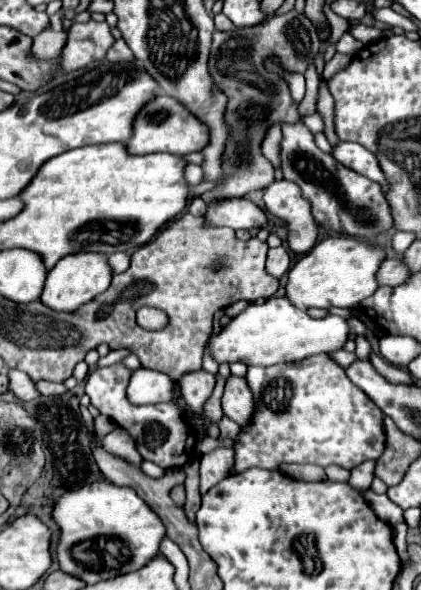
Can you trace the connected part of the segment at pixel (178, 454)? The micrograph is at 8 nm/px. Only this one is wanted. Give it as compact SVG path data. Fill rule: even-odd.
M114 363L110 367L98 367L94 369L86 379L86 395L90 397L92 405L118 423L122 429L126 429L132 439L136 441L136 447L140 455L162 469L170 467L182 467L190 461L196 437L192 427L182 419L180 409L174 403L158 403L158 405L132 405L126 397L126 385L128 385L128 369L120 363Z

